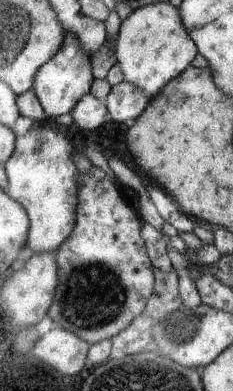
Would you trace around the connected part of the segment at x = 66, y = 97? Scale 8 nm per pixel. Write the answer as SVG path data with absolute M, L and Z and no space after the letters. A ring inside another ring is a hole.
M68 32L59 53L54 58L49 59L36 73L32 88L34 88L48 119L55 120L60 115L70 113L75 109L80 99L90 91L94 76L91 58L74 33Z

